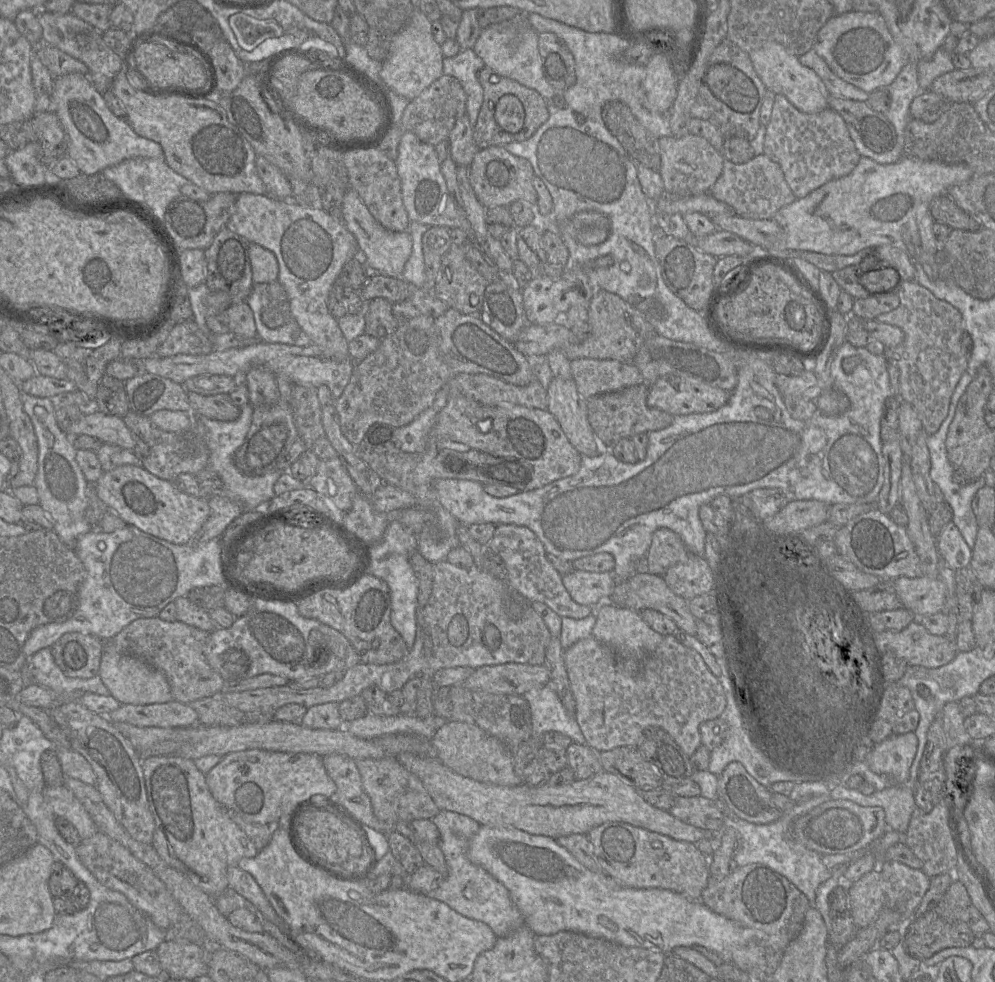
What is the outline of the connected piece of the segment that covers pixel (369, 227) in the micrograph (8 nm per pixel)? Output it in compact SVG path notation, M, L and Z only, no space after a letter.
M351 187L343 198L342 220L348 231L354 235L358 252L366 266L378 271L381 275L401 277L403 267L411 255L412 239L409 232L394 232L384 228L375 220L357 192Z

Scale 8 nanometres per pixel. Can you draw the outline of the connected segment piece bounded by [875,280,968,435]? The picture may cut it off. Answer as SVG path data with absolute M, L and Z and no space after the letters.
M915 280L903 281L897 293L899 306L887 313L880 314L875 320L897 326L905 334L904 341L898 346L885 350L887 363L895 366L899 371L901 400L910 403L916 410L923 429L927 435L935 434L948 415L951 396L961 376L967 370L968 359L963 346L962 315L954 306L936 298L926 287L921 286Z

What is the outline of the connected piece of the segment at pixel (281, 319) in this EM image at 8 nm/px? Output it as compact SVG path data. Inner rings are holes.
M277 280L263 284L253 283L253 289L261 297L261 320L267 327L278 328L296 321L290 312L287 293Z

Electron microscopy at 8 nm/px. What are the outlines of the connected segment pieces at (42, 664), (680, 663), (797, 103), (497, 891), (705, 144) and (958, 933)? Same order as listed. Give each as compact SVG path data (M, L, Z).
M43 648L27 658L24 665L24 679L55 691L91 692L103 696L110 695L99 674L89 679L66 676L56 665L51 648Z
M592 635L564 650L564 664L576 702L575 719L587 745L598 752L618 747L637 747L647 727L660 727L691 757L702 744L700 725L719 718L726 707L726 697L720 680L712 674L702 656L683 645L674 635L665 635L655 651L642 663L636 673L621 668L621 660L607 645Z
M768 41L749 53L753 68L767 90L783 95L800 112L819 113L828 108L830 97L824 83L810 68L803 66L798 57L790 54L784 46Z
M439 810L431 819L439 831L438 846L448 867L448 875L442 879L438 888L425 895L447 904L459 914L488 925L497 938L505 937L524 924L520 911L513 904L506 887L482 867L468 858L471 838L482 826L474 819L448 810Z
M687 134L677 138L665 136L658 139L661 155L660 176L667 196L693 196L709 193L720 176L724 157L705 138Z
M953 881L934 909L905 924L902 938L910 955L925 960L946 948L971 946L975 940L975 934L968 925L968 908L971 905L965 886L959 881Z

